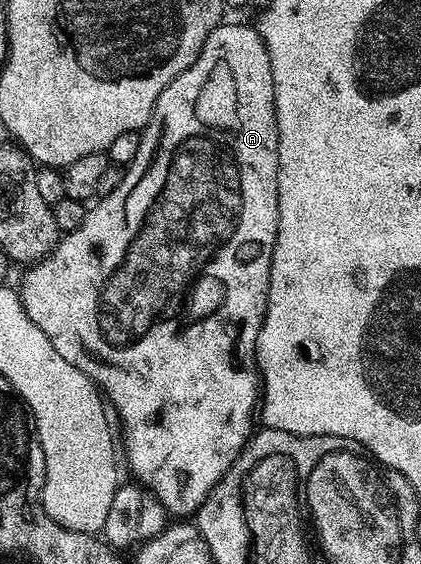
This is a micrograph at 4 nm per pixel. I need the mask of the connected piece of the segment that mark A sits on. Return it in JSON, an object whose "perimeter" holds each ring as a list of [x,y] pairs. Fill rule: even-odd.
{"perimeter":[[[229,22],[209,32],[197,60],[185,68],[177,80],[170,82],[165,92],[161,92],[151,119],[139,134],[137,156],[126,167],[121,184],[117,184],[113,192],[102,195],[90,207],[92,210],[84,216],[79,230],[71,230],[68,234],[66,231],[54,250],[42,262],[28,269],[31,271],[24,276],[21,289],[25,312],[33,324],[37,324],[37,328],[49,336],[49,344],[53,344],[57,353],[65,356],[73,368],[91,378],[113,410],[115,405],[123,421],[123,430],[127,433],[127,462],[136,474],[132,475],[156,492],[171,516],[194,515],[212,488],[223,479],[223,473],[234,464],[253,433],[251,417],[254,414],[256,417],[257,403],[261,398],[255,345],[267,311],[271,257],[279,231],[279,133],[275,119],[273,68],[267,45],[254,25],[238,26],[235,22]]]}

